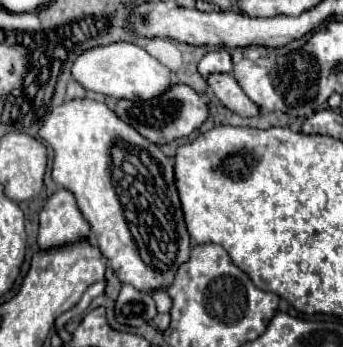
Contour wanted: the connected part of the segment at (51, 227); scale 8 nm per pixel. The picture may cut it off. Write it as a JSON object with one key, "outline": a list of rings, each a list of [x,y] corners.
{"outline":[[[57,189],[39,213],[39,247],[51,249],[91,235],[91,227],[77,207],[75,195],[67,189]]]}

